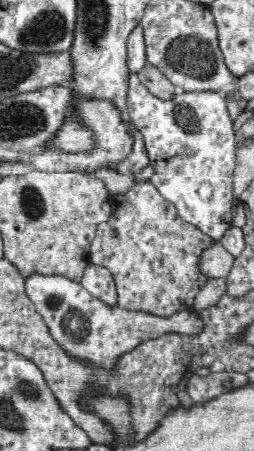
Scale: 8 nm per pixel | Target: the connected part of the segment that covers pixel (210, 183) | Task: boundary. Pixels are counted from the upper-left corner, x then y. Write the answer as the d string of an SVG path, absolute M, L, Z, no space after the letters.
M130 72L129 76L127 109L145 141L149 164L154 167L154 174L148 181L174 204L186 223L194 224L218 241L232 226L232 173L236 167L235 132L227 103L216 93L182 93L174 99L160 99L140 83L136 74Z

